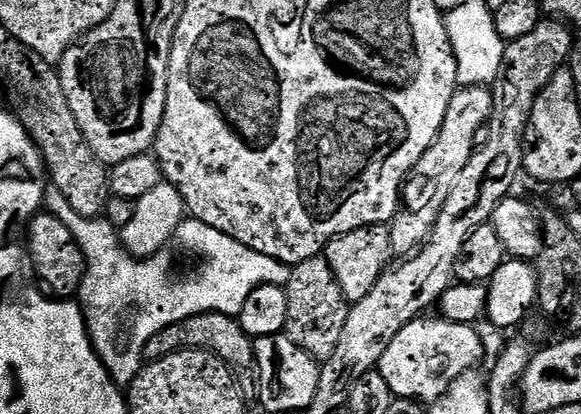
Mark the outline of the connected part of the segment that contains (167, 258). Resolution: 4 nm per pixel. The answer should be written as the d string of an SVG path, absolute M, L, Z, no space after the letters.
M52 190L46 196L46 208L53 216L58 217L66 226L70 226L70 234L78 242L78 246L84 255L84 280L80 283L78 303L80 311L84 313L84 324L88 328L88 337L92 339L94 350L98 358L106 366L110 378L118 385L131 386L136 381L136 376L146 361L144 359L144 347L158 330L166 330L174 322L182 322L194 314L206 314L207 312L221 312L227 316L239 317L242 306L250 298L250 294L256 288L264 284L287 285L290 280L289 265L278 262L266 254L258 254L242 242L222 234L222 230L214 230L214 226L206 226L206 222L195 218L185 218L180 224L174 237L175 243L181 244L188 252L201 256L205 264L197 270L193 276L185 280L179 280L172 273L171 251L165 250L152 256L148 260L139 260L132 256L124 248L120 240L120 233L107 218L83 216L62 198L62 194Z

